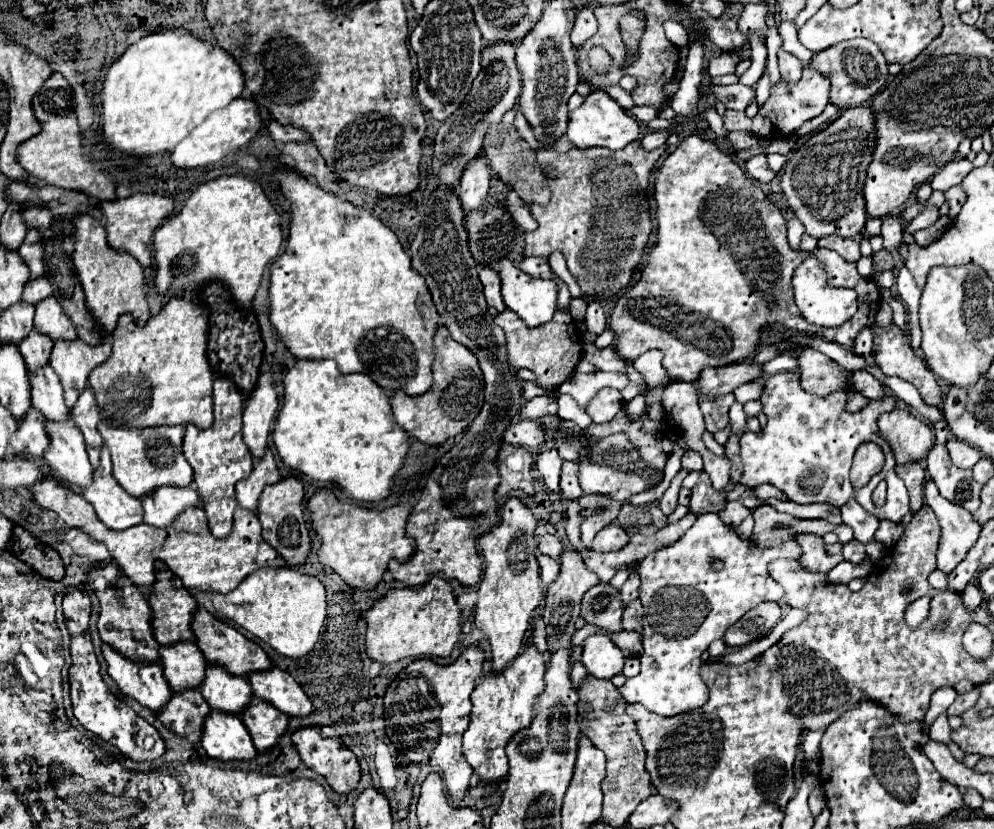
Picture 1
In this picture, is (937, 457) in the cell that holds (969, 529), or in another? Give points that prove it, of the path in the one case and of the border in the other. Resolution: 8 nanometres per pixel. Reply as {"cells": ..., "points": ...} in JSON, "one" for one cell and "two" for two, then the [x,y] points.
{"cells":"two","points":[[928,478],[932,479],[933,483],[936,483],[940,494],[944,498],[947,498],[954,504],[959,504],[968,512],[973,513]]}

